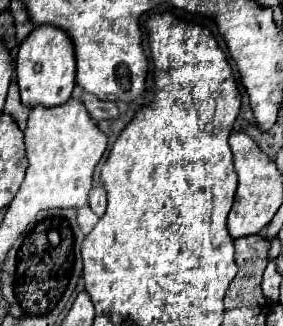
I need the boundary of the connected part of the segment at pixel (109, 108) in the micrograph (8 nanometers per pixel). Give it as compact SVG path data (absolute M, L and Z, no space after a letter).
M83 92L83 94L81 94L81 100L83 100L87 112L91 114L91 118L97 120L97 122L99 122L99 120L115 120L115 118L119 118L119 114L121 114L115 102L99 100L99 98L93 96L93 94Z

